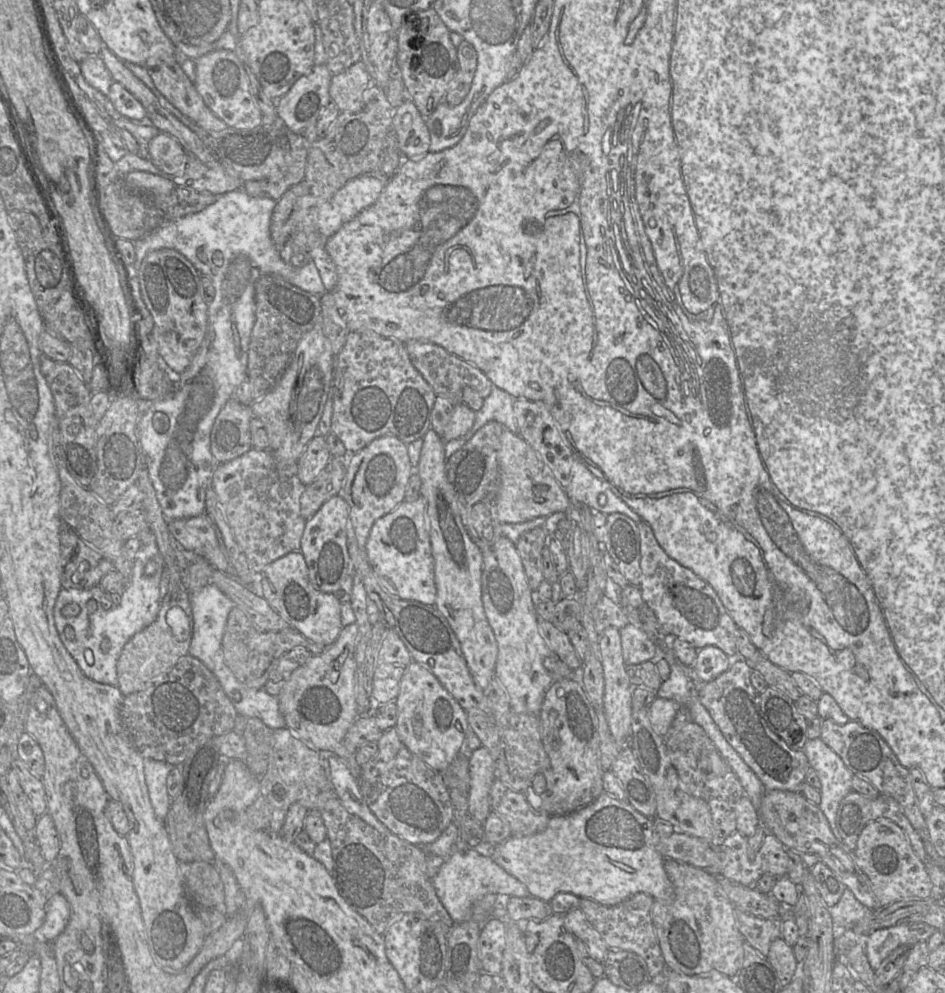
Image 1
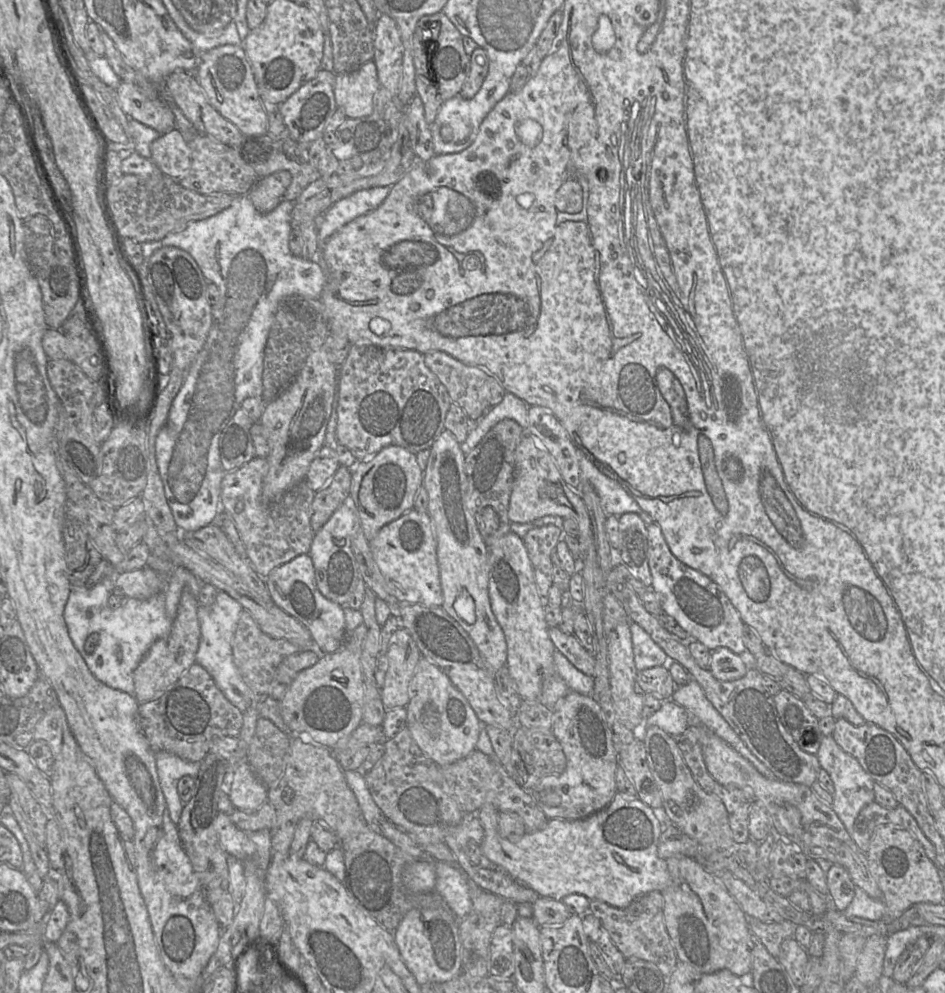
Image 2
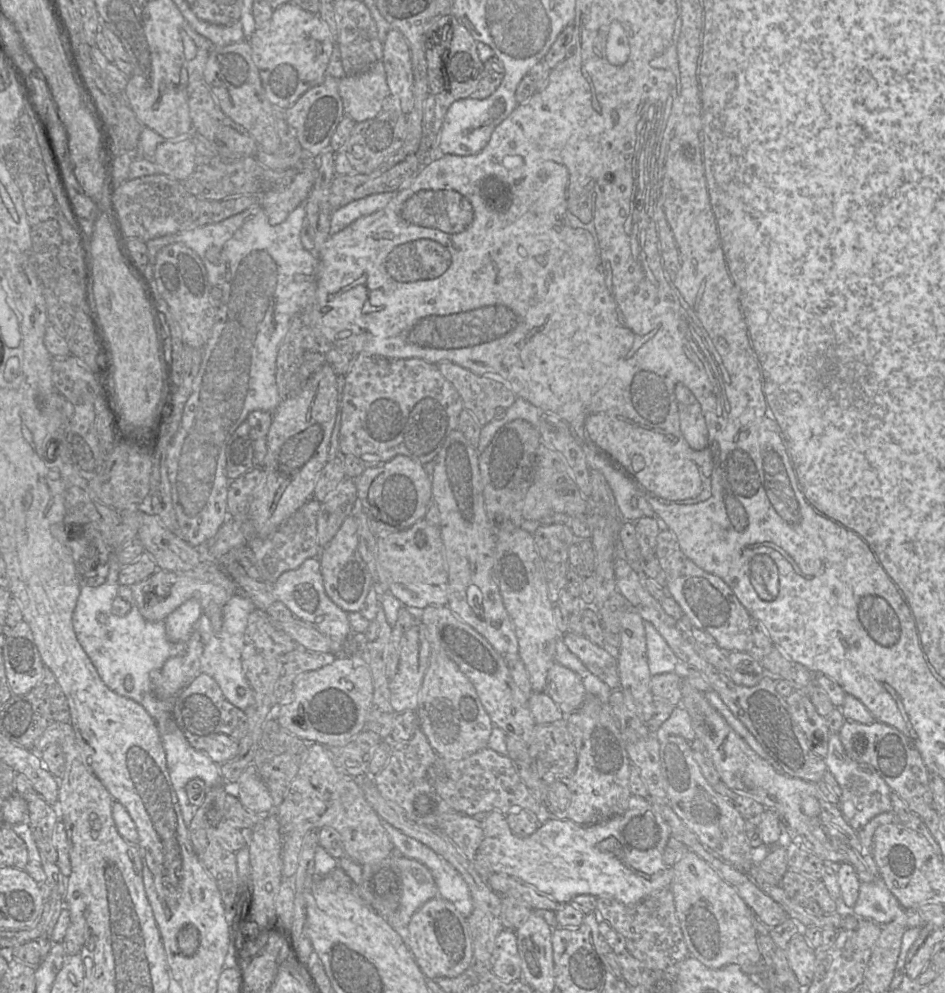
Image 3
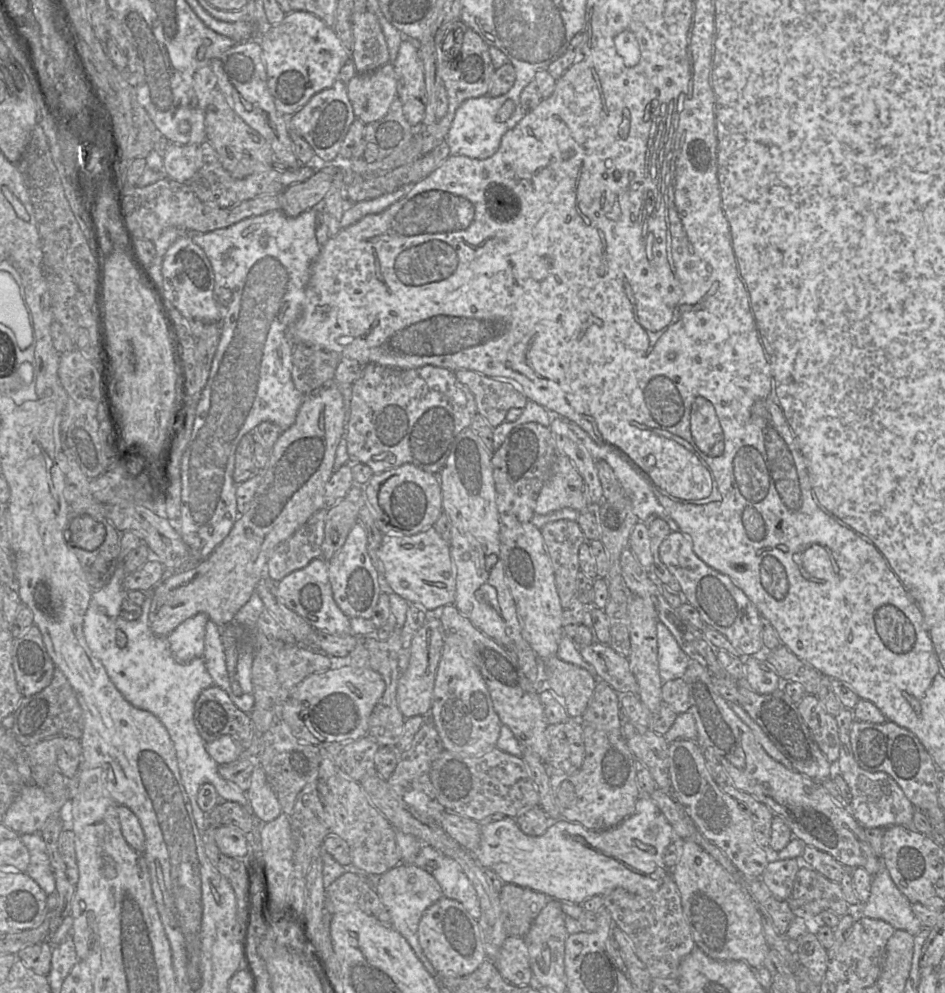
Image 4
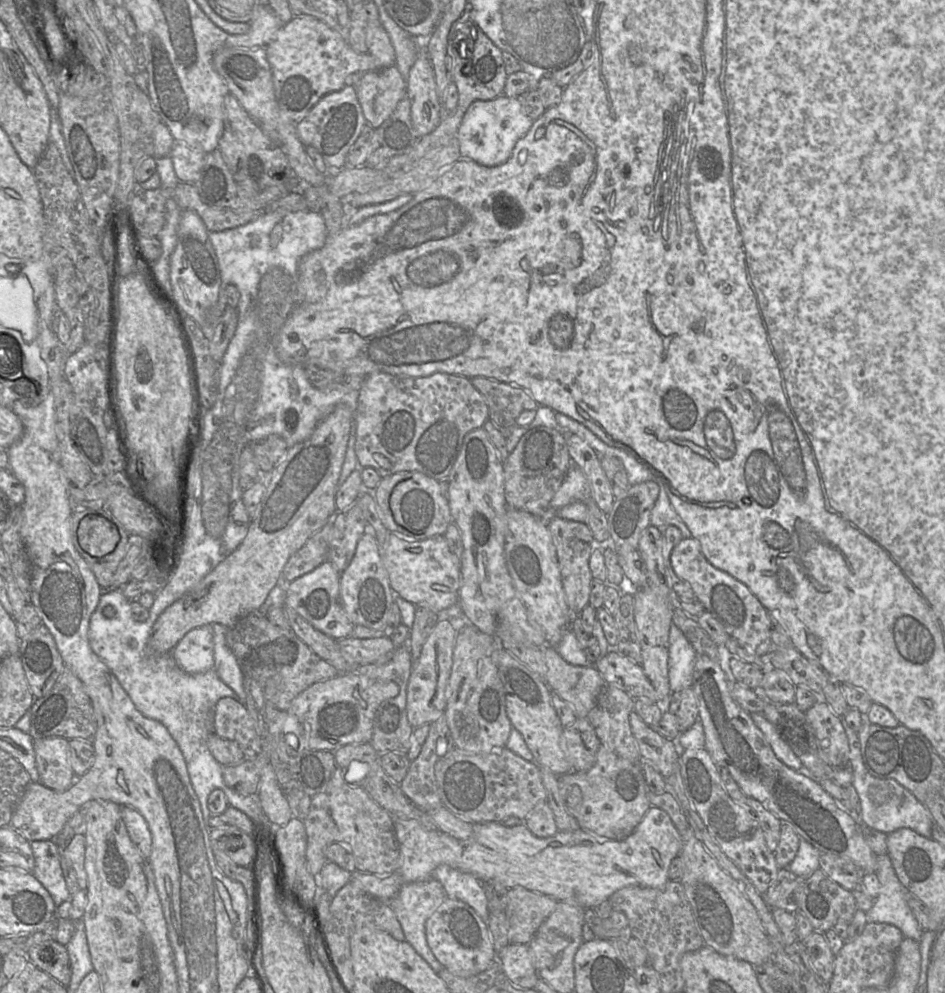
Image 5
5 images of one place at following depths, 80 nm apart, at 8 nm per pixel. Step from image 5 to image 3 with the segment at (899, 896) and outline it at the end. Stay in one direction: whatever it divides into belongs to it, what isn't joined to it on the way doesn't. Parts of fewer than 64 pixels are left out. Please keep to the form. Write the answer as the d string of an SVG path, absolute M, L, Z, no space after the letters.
M879 877L873 882L861 883L858 899L851 908L855 916L871 919L881 925L893 921L906 910Z

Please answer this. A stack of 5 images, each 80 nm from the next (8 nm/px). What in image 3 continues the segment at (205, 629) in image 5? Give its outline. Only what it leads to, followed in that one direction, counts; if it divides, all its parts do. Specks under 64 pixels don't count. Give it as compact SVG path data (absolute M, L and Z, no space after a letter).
M189 599L174 610L165 620L166 634L174 643L185 643L192 633L201 615L201 603L197 599Z

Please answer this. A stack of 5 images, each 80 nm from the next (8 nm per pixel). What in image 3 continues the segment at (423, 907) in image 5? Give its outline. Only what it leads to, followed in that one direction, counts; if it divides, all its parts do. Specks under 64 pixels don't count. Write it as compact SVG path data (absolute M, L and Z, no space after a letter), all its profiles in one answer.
M398 856L393 865L399 874L400 901L398 909L386 920L389 925L401 936L404 943L409 942L409 923L415 912L426 902L438 896L437 886L430 870L417 860Z

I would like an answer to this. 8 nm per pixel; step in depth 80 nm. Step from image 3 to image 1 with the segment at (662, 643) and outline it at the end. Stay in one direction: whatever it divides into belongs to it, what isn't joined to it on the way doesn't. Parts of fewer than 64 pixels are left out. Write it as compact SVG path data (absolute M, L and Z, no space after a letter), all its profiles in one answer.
M631 623L620 629L620 636L626 665L651 661L659 651L665 656L654 637Z

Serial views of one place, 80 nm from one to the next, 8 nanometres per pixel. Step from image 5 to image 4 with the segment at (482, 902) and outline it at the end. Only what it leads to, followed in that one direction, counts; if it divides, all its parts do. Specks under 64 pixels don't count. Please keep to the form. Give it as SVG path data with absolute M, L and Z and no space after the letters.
M424 845L413 864L423 868L435 878L444 897L461 903L467 912L478 920L480 904L477 893L457 862Z

